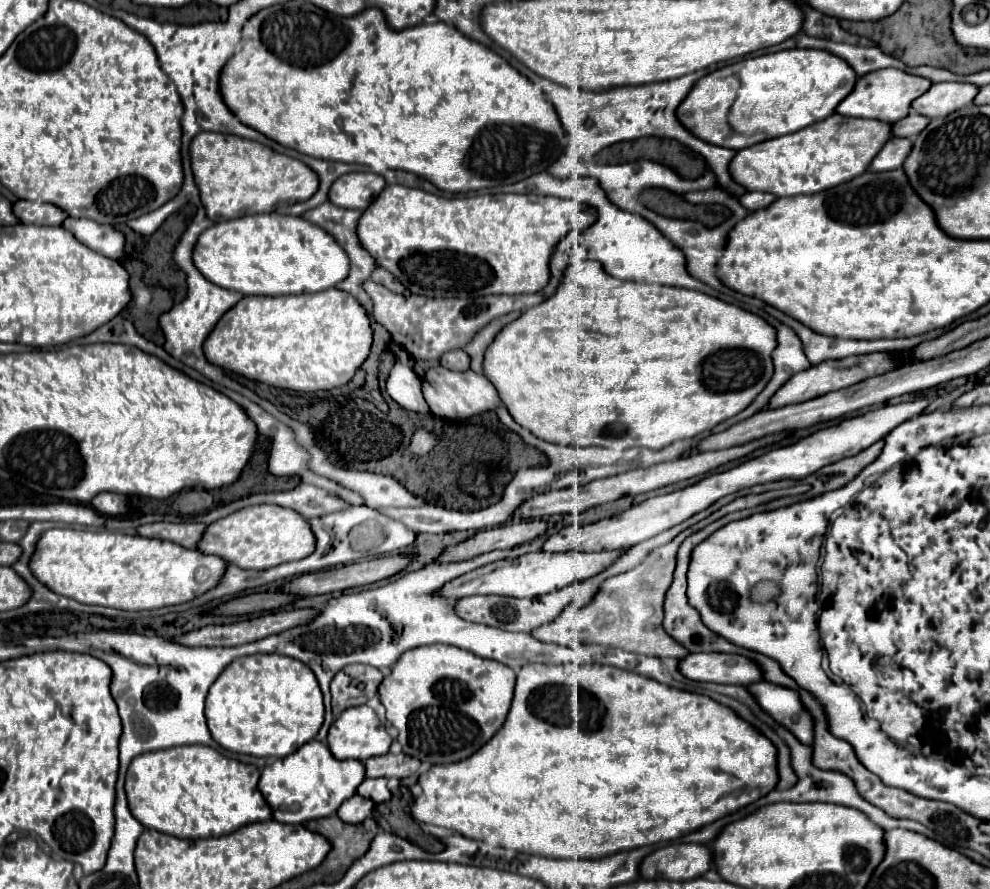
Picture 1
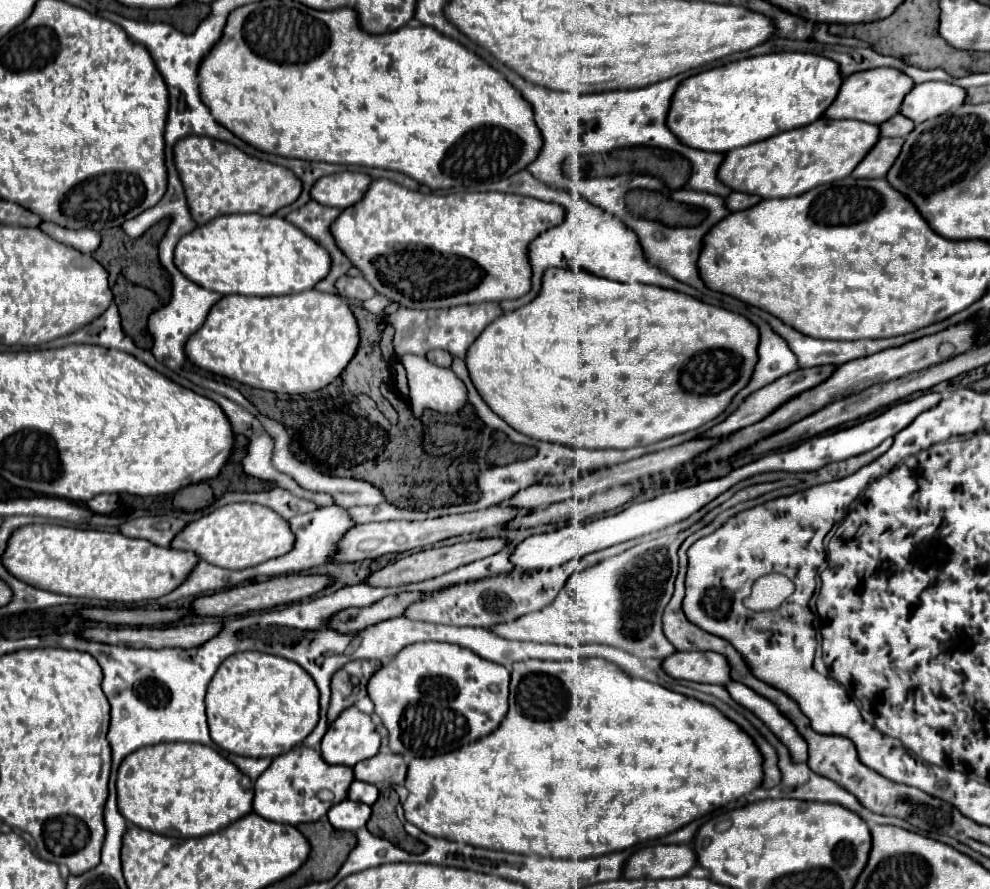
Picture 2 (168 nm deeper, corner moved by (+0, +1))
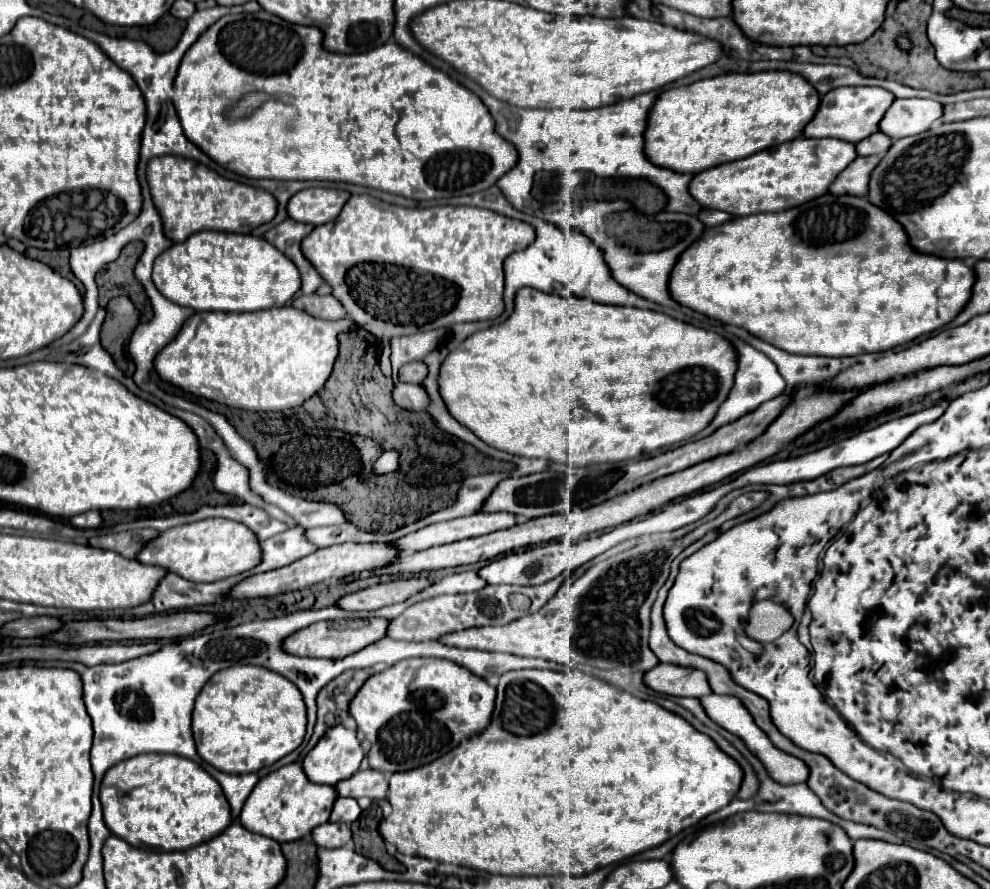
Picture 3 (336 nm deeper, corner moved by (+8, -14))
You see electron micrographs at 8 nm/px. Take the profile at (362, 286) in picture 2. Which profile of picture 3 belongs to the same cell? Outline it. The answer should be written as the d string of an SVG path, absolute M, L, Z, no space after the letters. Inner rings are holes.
M305 295L305 297L295 297L293 307L299 311L305 311L317 319L343 319L345 309L337 305L337 299L333 295L319 297L319 295Z

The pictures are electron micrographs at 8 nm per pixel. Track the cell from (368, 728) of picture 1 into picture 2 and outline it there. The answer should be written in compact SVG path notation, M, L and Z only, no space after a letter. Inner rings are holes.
M353 706L329 724L321 740L321 754L327 764L355 766L357 762L375 756L379 746L381 734L377 732L371 716Z

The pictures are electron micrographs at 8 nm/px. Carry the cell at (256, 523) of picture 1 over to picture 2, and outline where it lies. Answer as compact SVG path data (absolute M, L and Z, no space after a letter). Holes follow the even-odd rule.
M227 504L209 516L203 516L177 534L171 548L191 550L199 554L201 560L227 570L241 570L257 566L265 560L283 556L295 546L295 534L289 522L281 518L275 510L261 504Z

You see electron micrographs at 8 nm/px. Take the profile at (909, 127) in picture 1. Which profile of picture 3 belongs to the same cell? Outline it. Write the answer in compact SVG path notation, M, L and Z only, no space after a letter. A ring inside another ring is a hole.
M881 131L869 135L867 139L863 139L863 141L859 141L855 145L857 155L861 155L861 157L867 157L867 155L885 155L885 151L889 147L891 147L891 137L883 135Z

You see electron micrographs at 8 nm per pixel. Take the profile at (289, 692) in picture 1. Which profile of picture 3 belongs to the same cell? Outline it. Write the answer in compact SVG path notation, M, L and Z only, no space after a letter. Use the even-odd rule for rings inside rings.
M255 665L217 671L199 691L191 731L199 757L225 773L257 773L297 749L305 737L305 703L297 687L279 673Z

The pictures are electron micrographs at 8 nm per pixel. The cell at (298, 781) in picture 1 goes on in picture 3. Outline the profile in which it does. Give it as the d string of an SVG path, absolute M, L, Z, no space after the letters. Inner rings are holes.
M299 763L285 765L265 777L261 777L247 797L243 811L239 815L239 823L259 835L275 839L279 843L299 841L311 835L317 825L329 821L331 807L337 799L337 791L331 785L313 785Z

